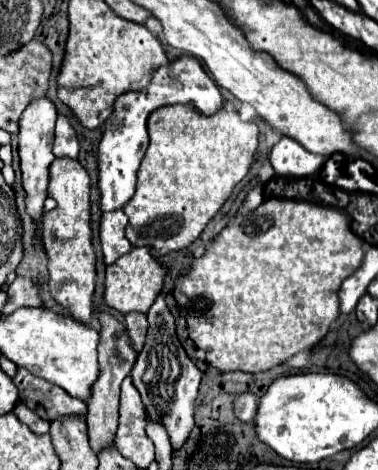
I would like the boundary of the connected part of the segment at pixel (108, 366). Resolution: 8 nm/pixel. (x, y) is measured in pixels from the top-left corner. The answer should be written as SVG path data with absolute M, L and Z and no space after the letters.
M102 314L100 316L100 380L96 380L96 388L92 392L92 400L88 402L88 440L90 446L94 450L94 454L100 454L104 448L108 450L114 442L116 436L116 428L118 428L118 402L120 402L120 384L122 380L130 374L134 360L136 360L136 352L132 348L132 342L126 334L126 328L122 324L118 324L116 318L112 318L110 314Z

